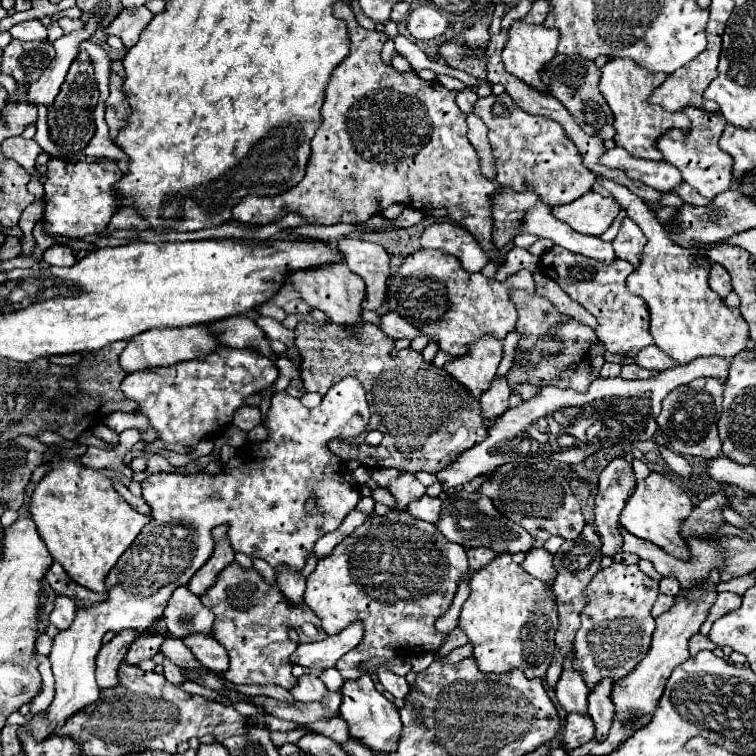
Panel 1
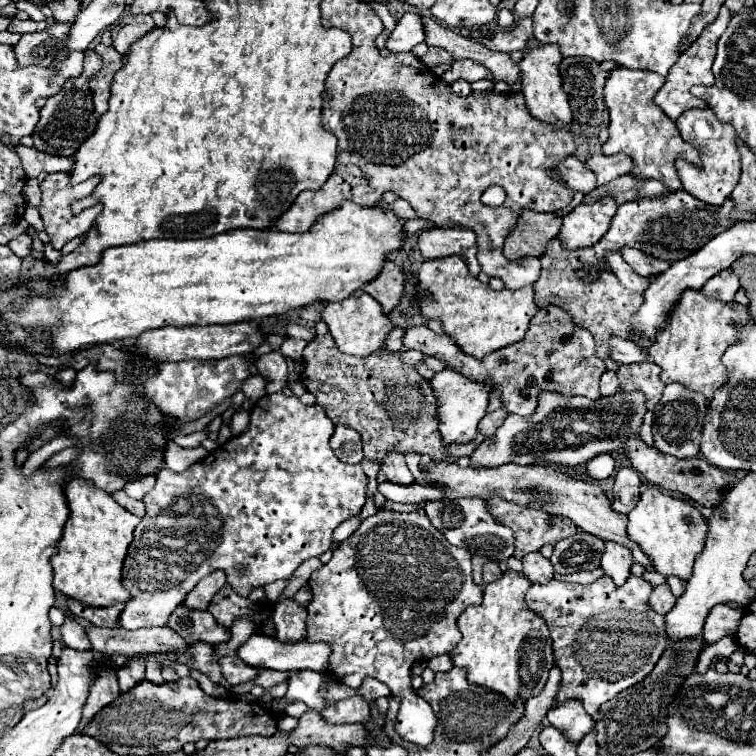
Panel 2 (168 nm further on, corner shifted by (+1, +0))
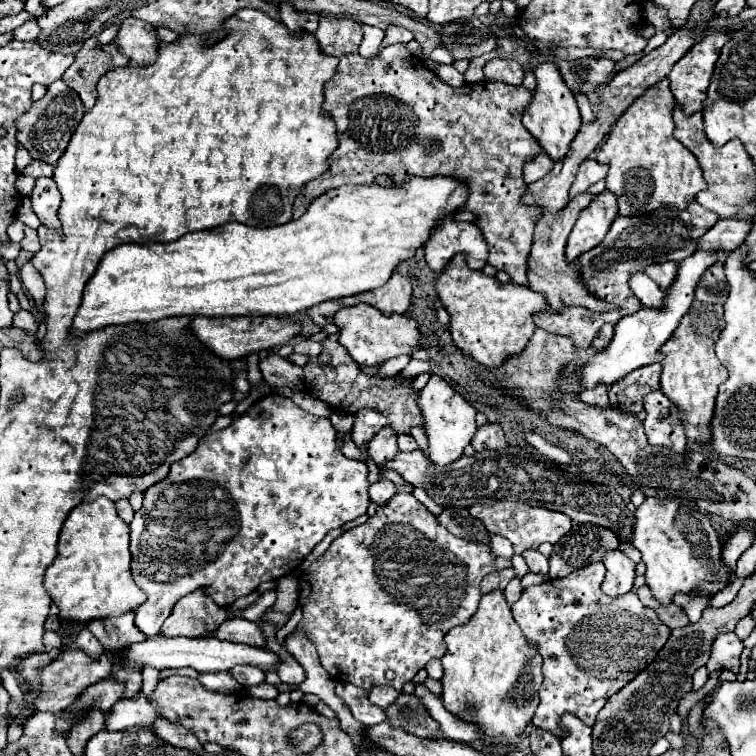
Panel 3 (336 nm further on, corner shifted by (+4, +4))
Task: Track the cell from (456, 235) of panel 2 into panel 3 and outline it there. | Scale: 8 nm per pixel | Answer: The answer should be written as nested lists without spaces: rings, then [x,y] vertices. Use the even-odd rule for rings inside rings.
[[[442,222],[424,246],[428,266],[440,274],[454,254],[464,254],[472,270],[482,270],[488,262],[486,242],[474,222]]]

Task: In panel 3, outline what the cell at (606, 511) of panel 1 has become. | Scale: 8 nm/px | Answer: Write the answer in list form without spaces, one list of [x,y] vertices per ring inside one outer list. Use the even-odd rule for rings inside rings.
[[[620,550],[608,552],[604,556],[604,566],[606,566],[606,578],[602,582],[602,592],[606,596],[620,596],[632,590],[634,578],[636,578],[636,564],[624,556]]]

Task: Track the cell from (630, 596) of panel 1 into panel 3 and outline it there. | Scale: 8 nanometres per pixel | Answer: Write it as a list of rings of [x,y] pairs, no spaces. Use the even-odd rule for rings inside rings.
[[[602,562],[590,564],[572,572],[566,578],[556,578],[526,588],[520,600],[512,606],[514,620],[520,624],[522,634],[526,636],[528,644],[538,646],[538,654],[544,660],[542,662],[544,682],[538,692],[540,706],[532,718],[532,724],[556,734],[558,738],[560,734],[564,734],[564,730],[558,728],[558,718],[562,718],[564,714],[574,714],[586,726],[594,726],[596,714],[604,708],[608,698],[618,690],[622,690],[628,682],[632,682],[632,678],[636,678],[636,674],[656,658],[656,654],[662,650],[670,634],[670,628],[660,622],[654,610],[642,606],[642,602],[634,592],[618,598],[604,596],[600,590],[602,580],[604,580]]]

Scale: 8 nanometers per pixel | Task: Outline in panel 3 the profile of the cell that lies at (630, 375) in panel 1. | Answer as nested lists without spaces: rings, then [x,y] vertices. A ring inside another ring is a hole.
[[[648,364],[644,368],[634,370],[624,380],[616,382],[608,392],[610,406],[618,408],[624,414],[640,412],[642,398],[652,390],[660,390],[660,372],[660,364]]]

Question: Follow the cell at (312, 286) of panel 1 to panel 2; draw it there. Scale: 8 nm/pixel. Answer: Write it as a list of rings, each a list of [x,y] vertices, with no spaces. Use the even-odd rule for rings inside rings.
[[[369,294],[349,296],[339,302],[323,302],[321,320],[329,326],[329,334],[333,336],[337,348],[345,354],[353,356],[369,356],[371,352],[379,350],[385,342],[387,332],[393,328],[389,318],[383,314],[379,302]]]

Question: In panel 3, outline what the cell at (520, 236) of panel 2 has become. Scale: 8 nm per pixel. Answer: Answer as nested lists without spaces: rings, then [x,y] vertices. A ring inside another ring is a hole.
[[[582,194],[574,200],[568,202],[568,206],[558,212],[558,214],[546,214],[538,220],[536,224],[536,232],[534,232],[534,244],[532,244],[532,250],[530,250],[530,256],[528,256],[528,286],[534,290],[534,292],[540,292],[544,294],[544,298],[548,300],[548,304],[556,310],[562,310],[562,306],[584,306],[592,312],[610,312],[610,310],[616,310],[618,306],[612,306],[600,298],[596,298],[594,294],[588,294],[588,288],[584,286],[584,282],[580,282],[580,264],[578,262],[572,262],[568,264],[566,262],[566,256],[564,256],[564,246],[566,246],[566,238],[580,214],[580,210],[584,206],[588,206],[592,202],[592,194]]]

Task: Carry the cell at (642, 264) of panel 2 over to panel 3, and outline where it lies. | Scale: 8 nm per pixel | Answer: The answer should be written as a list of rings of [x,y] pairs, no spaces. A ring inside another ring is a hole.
[[[664,262],[664,264],[654,264],[648,266],[644,272],[666,292],[668,286],[672,286],[672,278],[676,278],[676,262]]]

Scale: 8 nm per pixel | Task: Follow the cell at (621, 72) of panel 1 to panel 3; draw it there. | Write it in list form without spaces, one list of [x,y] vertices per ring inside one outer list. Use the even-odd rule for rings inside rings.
[[[660,80],[648,88],[618,118],[612,132],[598,150],[598,162],[608,166],[606,188],[616,194],[620,216],[650,214],[662,206],[686,210],[706,182],[694,154],[674,138],[672,108],[676,100],[668,88],[668,80]]]

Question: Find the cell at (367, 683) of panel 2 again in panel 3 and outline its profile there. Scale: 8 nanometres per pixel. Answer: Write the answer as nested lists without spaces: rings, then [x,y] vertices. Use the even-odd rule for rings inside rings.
[[[372,688],[372,692],[370,692],[370,702],[372,704],[378,704],[378,706],[382,706],[382,708],[388,708],[390,704],[394,704],[394,700],[400,696],[400,692],[396,692],[396,690],[392,690],[392,688]]]

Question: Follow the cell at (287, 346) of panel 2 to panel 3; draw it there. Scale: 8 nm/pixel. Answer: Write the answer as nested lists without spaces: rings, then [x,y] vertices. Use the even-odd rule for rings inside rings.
[[[302,340],[302,342],[298,342],[298,344],[294,346],[294,350],[296,350],[298,354],[306,354],[306,356],[310,356],[310,358],[316,358],[316,356],[320,356],[320,352],[322,352],[322,344],[320,344],[320,342],[312,342],[312,340]]]

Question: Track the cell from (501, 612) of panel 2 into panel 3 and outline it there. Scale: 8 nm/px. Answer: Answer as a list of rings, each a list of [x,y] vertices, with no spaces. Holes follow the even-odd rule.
[[[494,590],[492,594],[482,596],[478,612],[470,618],[468,624],[456,626],[446,634],[448,652],[442,658],[442,702],[444,708],[454,714],[456,718],[478,726],[484,746],[508,746],[518,740],[524,728],[530,724],[532,714],[538,706],[538,688],[542,684],[542,660],[538,650],[532,648],[520,632],[520,626],[512,618],[510,606],[504,598],[504,592]]]

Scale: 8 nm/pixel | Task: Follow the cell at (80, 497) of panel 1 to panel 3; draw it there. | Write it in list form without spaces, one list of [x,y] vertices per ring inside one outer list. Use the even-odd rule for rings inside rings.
[[[104,496],[96,498],[94,502],[84,502],[82,506],[74,508],[68,514],[68,518],[60,530],[60,538],[58,538],[58,556],[52,562],[52,566],[46,570],[46,576],[44,576],[44,588],[50,594],[52,602],[60,608],[58,634],[62,638],[70,636],[74,632],[76,624],[86,626],[92,620],[134,612],[136,606],[140,606],[146,600],[146,594],[132,580],[128,532],[130,532],[128,524],[122,522],[122,518],[116,514],[114,504],[108,502],[108,498],[104,498]]]

